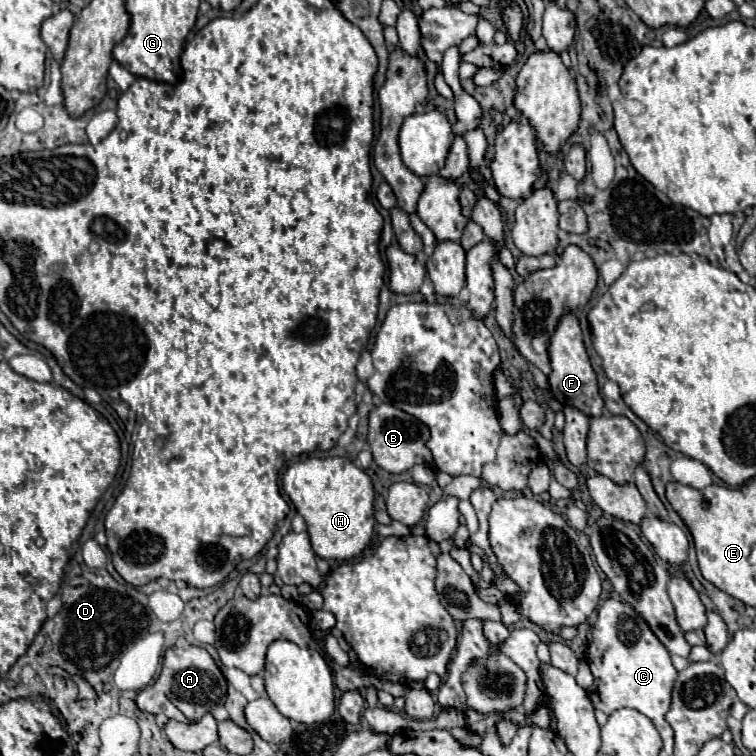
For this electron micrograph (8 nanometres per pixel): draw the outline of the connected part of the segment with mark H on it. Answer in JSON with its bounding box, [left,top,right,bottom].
[282,456,374,562]

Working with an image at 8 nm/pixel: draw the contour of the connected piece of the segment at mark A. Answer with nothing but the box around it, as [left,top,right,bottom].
[136,646,226,722]

